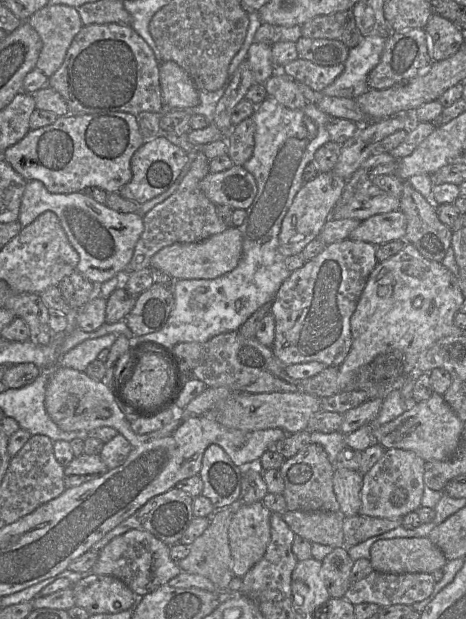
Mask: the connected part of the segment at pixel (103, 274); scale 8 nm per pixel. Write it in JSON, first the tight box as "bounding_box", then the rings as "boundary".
{"bounding_box":[19,180,144,285],"boundary":[[[39,180],[27,181],[19,223],[25,227],[47,211],[57,215],[70,243],[78,252],[80,260],[77,270],[97,285],[125,270],[144,230],[143,216],[139,213],[120,213],[106,204],[98,203],[84,192],[56,194],[49,192]]]}

